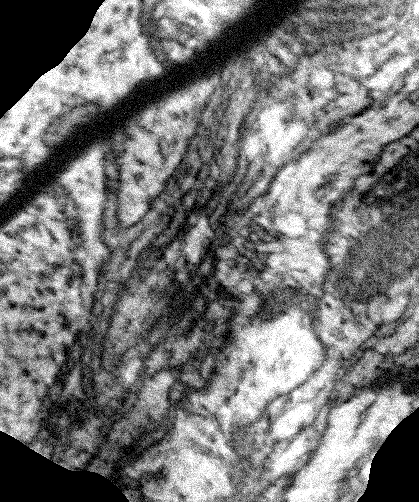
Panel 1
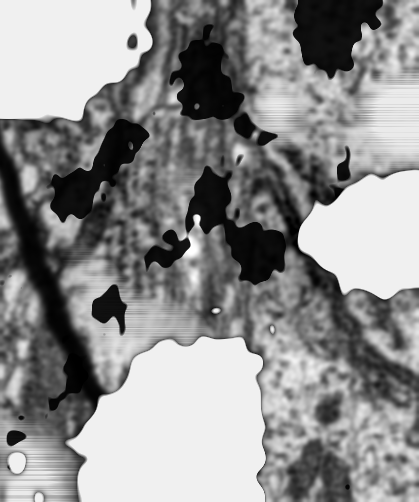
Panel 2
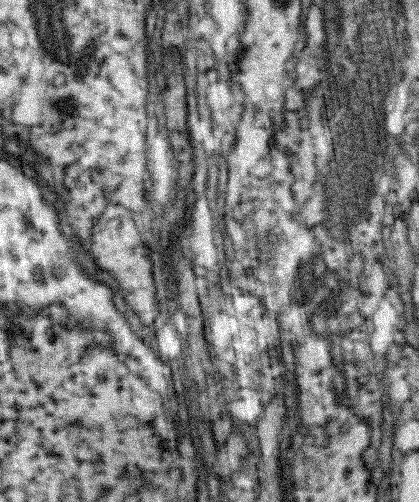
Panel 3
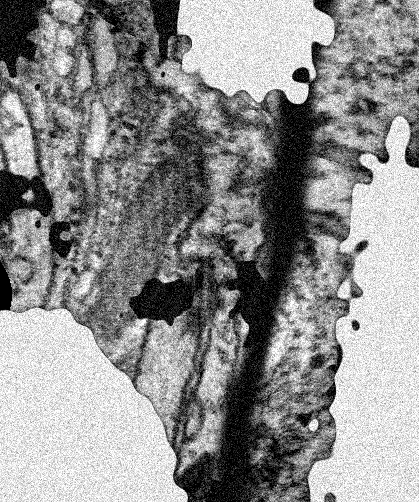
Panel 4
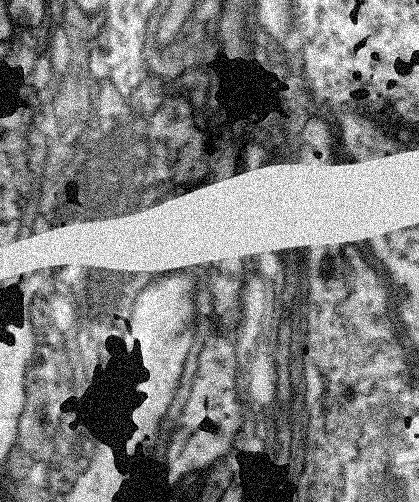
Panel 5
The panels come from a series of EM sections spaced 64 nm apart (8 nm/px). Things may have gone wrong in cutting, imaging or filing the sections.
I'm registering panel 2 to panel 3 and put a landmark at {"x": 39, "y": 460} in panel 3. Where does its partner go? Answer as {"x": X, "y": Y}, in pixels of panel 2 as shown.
{"x": 389, "y": 55}

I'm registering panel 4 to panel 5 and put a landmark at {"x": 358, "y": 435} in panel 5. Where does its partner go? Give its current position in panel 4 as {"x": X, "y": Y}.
{"x": 322, "y": 404}

